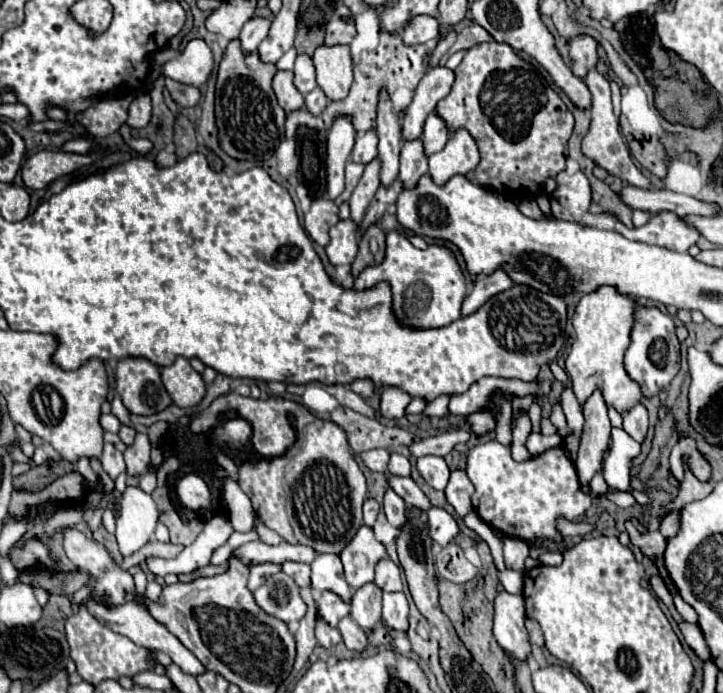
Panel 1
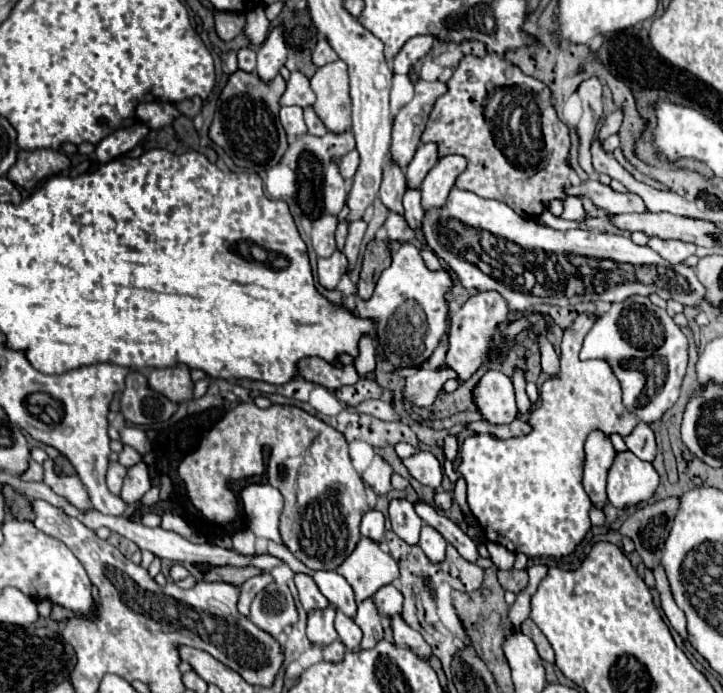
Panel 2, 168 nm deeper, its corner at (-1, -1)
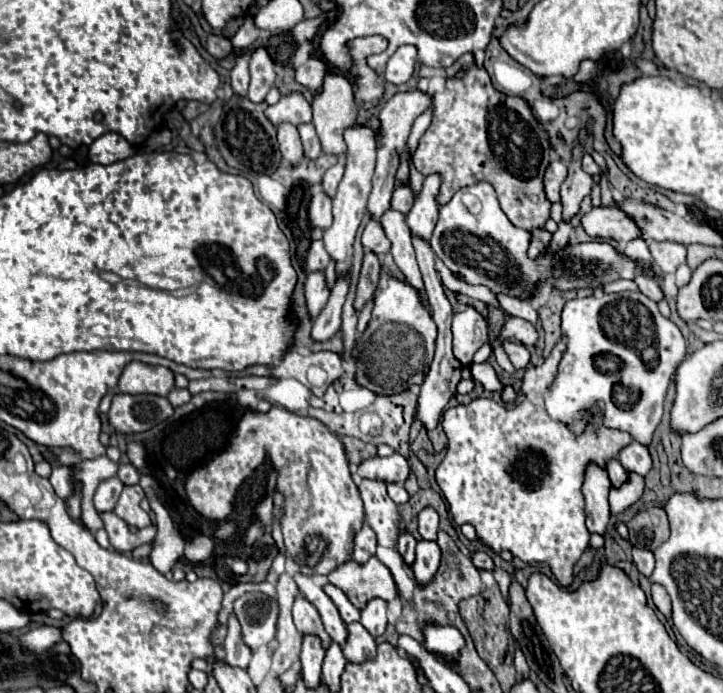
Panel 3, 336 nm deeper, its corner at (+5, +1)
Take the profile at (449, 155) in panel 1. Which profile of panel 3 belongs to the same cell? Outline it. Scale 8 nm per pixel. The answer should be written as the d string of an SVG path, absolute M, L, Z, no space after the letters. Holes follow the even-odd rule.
M440 175L424 177L422 189L414 199L412 211L408 211L410 231L424 239L430 239L438 219L438 203L436 203L438 191L440 191Z

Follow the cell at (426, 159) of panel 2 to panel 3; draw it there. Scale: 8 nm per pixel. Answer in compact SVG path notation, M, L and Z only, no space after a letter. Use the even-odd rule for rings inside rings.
M410 183L396 185L394 195L392 195L392 207L398 209L398 211L402 211L402 213L408 213L410 207L412 207L412 201L414 201L414 193L412 193Z

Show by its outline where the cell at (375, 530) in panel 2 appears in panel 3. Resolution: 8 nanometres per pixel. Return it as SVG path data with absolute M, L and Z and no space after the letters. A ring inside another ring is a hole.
M366 523L362 525L362 529L356 533L354 537L354 559L358 563L364 563L366 559L370 559L376 553L376 533L372 531L372 527L368 527Z

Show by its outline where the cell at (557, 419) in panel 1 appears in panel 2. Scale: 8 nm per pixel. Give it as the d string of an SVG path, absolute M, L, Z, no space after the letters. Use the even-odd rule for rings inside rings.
M578 315L574 325L564 331L560 345L560 371L540 387L542 403L528 413L530 433L512 439L500 439L490 433L472 433L460 445L456 471L468 485L468 507L478 519L484 537L512 553L524 553L528 557L564 557L582 543L592 527L588 517L592 503L582 487L584 441L594 429L602 431L606 437L612 433L626 437L638 425L638 421L622 409L622 389L618 389L618 379L610 373L610 365L606 365L606 361L580 361L578 357L590 325L594 325L594 315Z

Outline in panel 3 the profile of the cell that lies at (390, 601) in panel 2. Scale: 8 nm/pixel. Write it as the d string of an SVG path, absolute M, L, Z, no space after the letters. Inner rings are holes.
M370 599L362 609L360 623L370 631L372 637L382 635L388 623L388 603L384 603L384 599Z

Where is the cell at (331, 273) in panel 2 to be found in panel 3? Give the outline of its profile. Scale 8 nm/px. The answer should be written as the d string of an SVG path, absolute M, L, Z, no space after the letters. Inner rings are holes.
M312 271L312 273L308 273L304 291L306 291L308 311L310 311L312 319L316 319L318 313L324 309L324 305L328 301L328 295L330 295L330 289L326 287L326 275L324 275L324 271Z

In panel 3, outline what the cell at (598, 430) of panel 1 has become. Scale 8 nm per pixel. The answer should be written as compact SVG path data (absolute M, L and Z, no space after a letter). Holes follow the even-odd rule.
M588 463L584 471L584 499L586 499L586 527L590 533L606 533L606 525L610 521L608 507L608 489L610 479L604 467L596 467L596 463Z

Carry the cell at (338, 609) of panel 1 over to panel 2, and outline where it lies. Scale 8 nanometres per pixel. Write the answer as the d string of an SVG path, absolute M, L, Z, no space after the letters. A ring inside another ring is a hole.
M334 607L326 609L326 613L308 615L308 639L318 647L330 645L338 639L338 633L334 629Z

